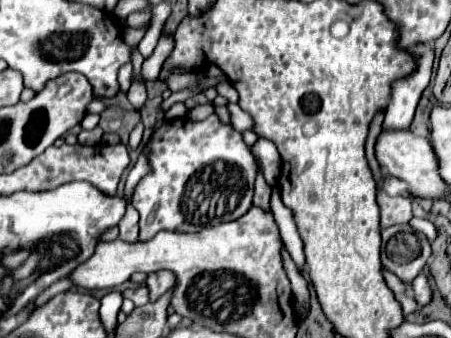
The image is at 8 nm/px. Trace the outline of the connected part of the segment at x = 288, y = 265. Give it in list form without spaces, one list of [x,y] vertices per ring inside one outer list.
[[[285,244],[281,246],[281,258],[283,258],[283,268],[285,268],[285,272],[287,272],[287,278],[289,278],[289,282],[291,282],[293,294],[295,294],[295,298],[297,298],[297,304],[305,304],[305,312],[303,312],[303,316],[301,316],[301,318],[305,318],[305,316],[307,316],[307,310],[309,310],[309,306],[307,306],[307,302],[309,302],[307,282],[305,282],[305,278],[299,274],[299,270],[297,270],[297,266],[295,266],[295,262],[293,262],[293,258],[291,258],[291,254],[287,252]]]

